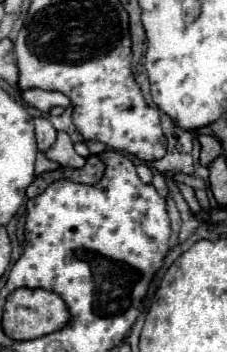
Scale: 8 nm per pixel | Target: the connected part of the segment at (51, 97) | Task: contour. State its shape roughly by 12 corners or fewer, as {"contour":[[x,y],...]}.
{"contour":[[21,91],[23,101],[47,113],[51,107],[69,107],[71,101],[59,91]]}

